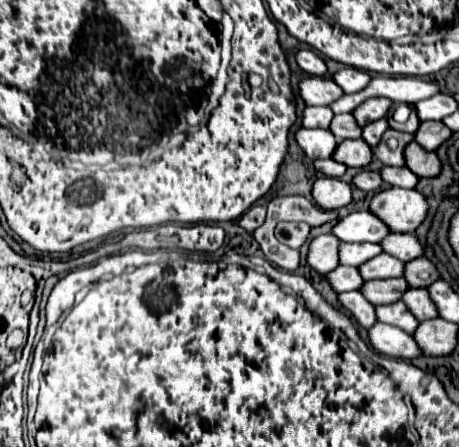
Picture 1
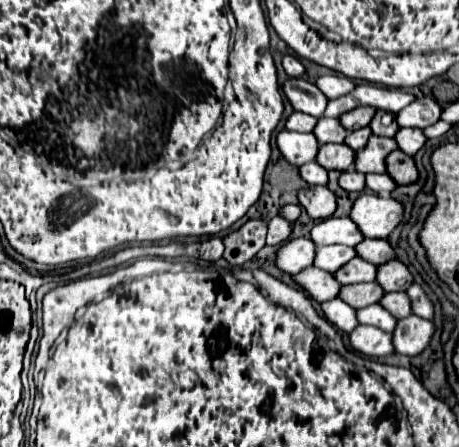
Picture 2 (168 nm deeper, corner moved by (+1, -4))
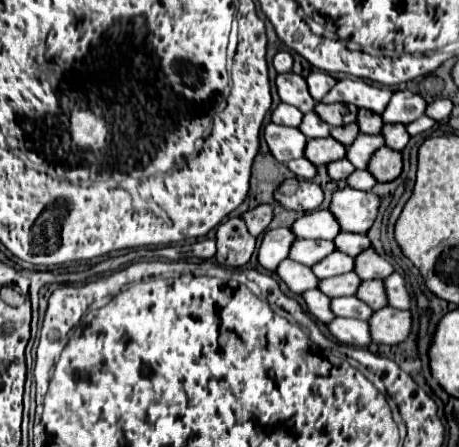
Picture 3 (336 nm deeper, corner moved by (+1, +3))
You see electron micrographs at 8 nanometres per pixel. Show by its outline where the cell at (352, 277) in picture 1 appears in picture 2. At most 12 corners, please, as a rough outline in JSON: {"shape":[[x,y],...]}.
{"shape":[[315,266],[293,280],[317,302],[335,298],[341,288],[331,272]]}

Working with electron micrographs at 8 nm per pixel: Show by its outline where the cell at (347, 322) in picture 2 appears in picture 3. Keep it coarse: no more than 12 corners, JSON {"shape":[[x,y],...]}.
{"shape":[[319,289],[303,293],[307,311],[319,321],[333,321],[331,299]]}

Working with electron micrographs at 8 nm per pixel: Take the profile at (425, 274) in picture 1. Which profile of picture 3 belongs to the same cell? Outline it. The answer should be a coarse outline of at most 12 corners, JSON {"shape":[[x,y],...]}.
{"shape":[[375,249],[355,257],[363,281],[382,280],[393,267]]}

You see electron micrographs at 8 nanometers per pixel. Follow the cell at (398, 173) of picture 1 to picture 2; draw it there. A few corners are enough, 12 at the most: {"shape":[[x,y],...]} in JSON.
{"shape":[[387,174],[367,176],[365,186],[379,196],[397,188]]}

